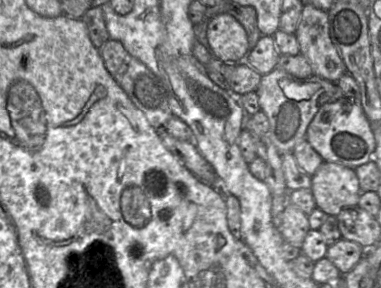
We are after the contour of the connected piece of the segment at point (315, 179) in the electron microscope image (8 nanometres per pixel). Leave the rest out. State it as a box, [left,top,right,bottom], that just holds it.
[310,161,362,217]

